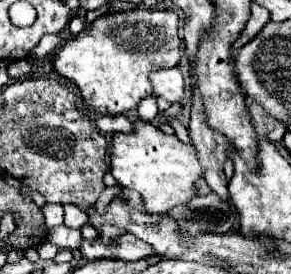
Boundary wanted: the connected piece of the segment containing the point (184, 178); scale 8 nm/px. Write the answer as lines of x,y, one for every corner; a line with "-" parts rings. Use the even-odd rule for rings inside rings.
136,120
130,134
112,134
110,174
120,186
138,192
150,214
164,214
176,204
184,204
196,196
194,182
202,178
202,166
190,144
180,142
176,136
164,134
150,122

